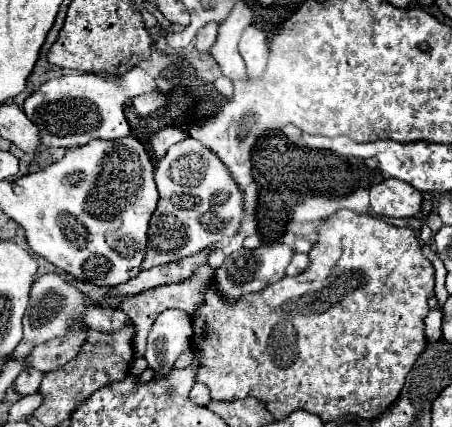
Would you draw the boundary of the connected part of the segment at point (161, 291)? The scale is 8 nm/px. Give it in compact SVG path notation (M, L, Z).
M208 263L200 265L188 279L180 281L180 283L170 283L170 285L160 285L156 289L148 289L148 291L142 291L138 295L130 295L130 297L124 297L120 309L132 319L134 327L136 327L136 337L134 337L134 351L136 351L136 357L144 357L144 351L146 351L146 337L148 337L148 331L156 319L158 313L174 307L174 309L182 309L186 313L194 313L202 301L204 301L204 295L208 291L208 287L212 285L212 279L214 279L214 271Z

